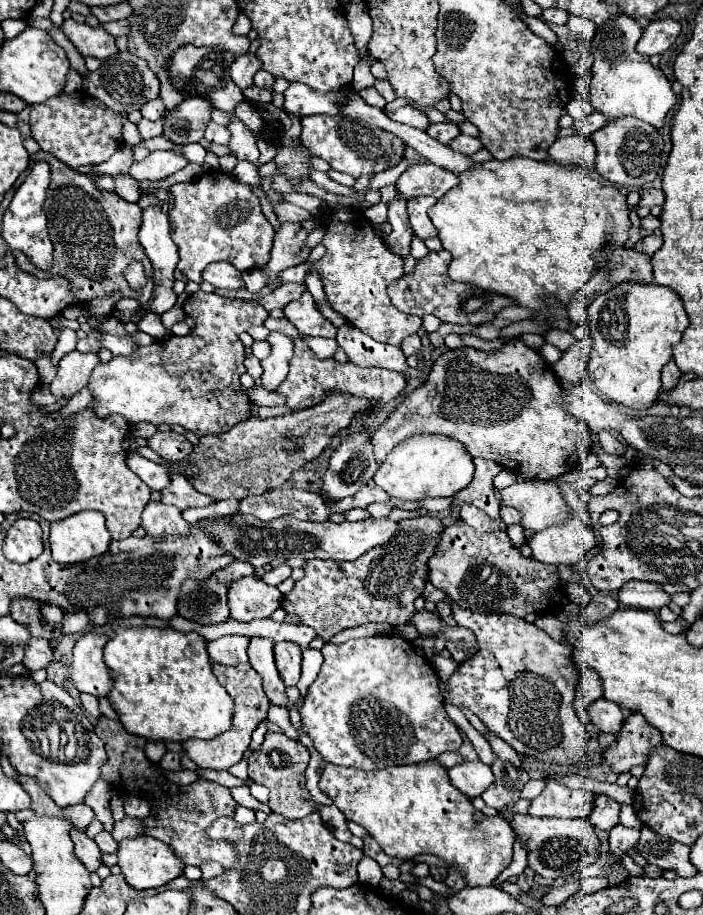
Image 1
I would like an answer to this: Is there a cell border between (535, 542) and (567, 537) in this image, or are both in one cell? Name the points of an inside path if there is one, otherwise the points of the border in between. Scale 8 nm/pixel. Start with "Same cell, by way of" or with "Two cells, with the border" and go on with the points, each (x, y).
Same cell, by way of (542, 538), (560, 530)

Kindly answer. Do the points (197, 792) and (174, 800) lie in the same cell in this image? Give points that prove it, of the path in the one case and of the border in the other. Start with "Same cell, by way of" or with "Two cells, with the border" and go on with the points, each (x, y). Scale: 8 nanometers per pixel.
Same cell, by way of (185, 796)

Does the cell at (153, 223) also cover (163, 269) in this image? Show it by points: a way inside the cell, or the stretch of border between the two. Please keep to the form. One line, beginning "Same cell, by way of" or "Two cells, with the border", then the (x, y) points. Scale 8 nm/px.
Same cell, by way of (163, 246)

